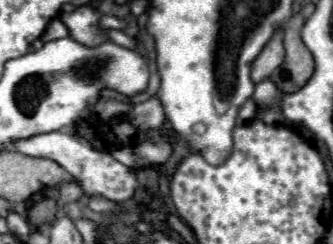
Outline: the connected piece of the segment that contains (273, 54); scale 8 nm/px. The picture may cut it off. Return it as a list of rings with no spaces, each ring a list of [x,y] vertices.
[[[278,27],[272,35],[272,39],[266,43],[266,47],[262,49],[262,53],[254,59],[252,63],[252,79],[254,83],[264,81],[272,75],[272,71],[276,71],[280,67],[284,59],[284,47],[282,47],[282,27]]]

